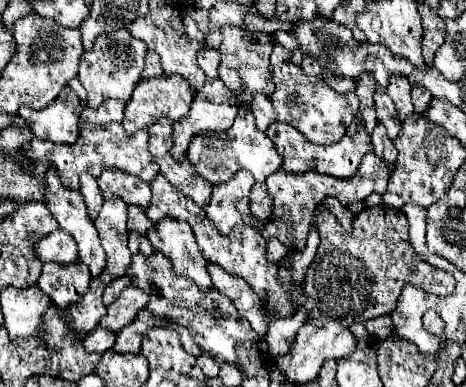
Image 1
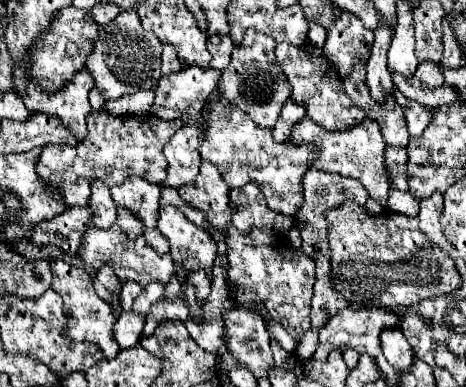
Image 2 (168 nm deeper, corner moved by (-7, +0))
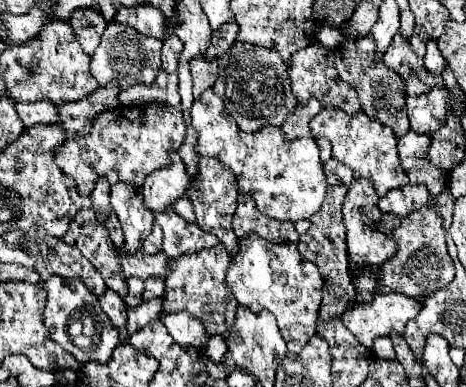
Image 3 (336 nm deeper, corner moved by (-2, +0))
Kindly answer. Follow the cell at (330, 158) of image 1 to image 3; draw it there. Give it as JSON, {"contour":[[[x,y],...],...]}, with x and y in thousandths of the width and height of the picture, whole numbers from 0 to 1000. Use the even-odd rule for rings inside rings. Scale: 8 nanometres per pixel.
{"contour":[[[723,276],[693,282],[667,313],[672,349],[697,349],[715,375],[715,411],[753,432],[762,463],[796,463],[813,509],[822,509],[835,488],[865,483],[878,473],[873,442],[861,432],[856,390],[852,390],[852,354],[843,349],[839,328],[818,323],[809,307],[788,302],[779,287],[749,297]]]}

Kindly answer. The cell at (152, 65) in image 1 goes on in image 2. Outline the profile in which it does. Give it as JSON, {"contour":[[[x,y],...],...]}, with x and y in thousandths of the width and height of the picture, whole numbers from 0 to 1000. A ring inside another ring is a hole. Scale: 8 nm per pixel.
{"contour":[[[352,116],[352,132],[348,132],[348,194],[365,194],[365,189],[378,189],[386,183],[386,158],[378,152],[378,132],[369,132],[369,121]]]}

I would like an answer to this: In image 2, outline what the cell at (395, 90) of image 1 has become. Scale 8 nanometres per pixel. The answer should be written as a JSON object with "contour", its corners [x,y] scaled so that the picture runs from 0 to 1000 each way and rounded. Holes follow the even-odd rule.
{"contour":[[[858,8],[850,23],[854,65],[841,96],[841,116],[833,132],[833,178],[837,189],[854,189],[863,199],[888,199],[897,173],[897,152],[888,142],[888,80],[884,80],[884,28],[876,28],[876,8]]]}

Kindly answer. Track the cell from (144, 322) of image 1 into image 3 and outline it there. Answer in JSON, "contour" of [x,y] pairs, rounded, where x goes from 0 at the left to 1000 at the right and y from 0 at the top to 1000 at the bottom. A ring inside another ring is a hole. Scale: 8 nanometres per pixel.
{"contour":[[[466,628],[444,649],[427,649],[423,659],[371,669],[367,700],[358,700],[358,721],[354,721],[350,773],[358,783],[358,804],[350,809],[371,809],[371,793],[376,804],[401,804],[431,824],[448,866],[466,860],[483,871],[487,855],[496,850],[496,835],[504,829],[504,798],[513,788],[483,731],[483,705],[491,680],[496,680],[496,664],[487,659],[487,649],[479,649],[474,628]]]}

